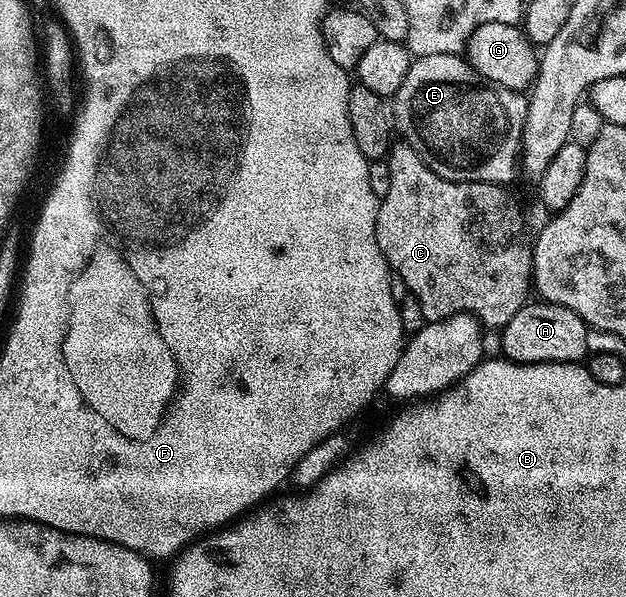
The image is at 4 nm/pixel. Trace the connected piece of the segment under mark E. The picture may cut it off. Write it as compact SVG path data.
M432 54L410 61L407 76L403 76L403 84L391 99L391 117L400 141L407 143L441 178L509 184L513 173L519 170L521 133L528 107L529 99L524 93L489 82L461 54Z

